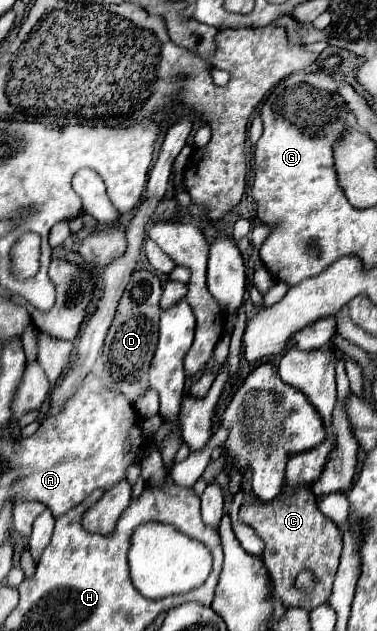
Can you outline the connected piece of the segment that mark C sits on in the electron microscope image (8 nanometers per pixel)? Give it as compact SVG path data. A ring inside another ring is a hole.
M301 486L295 490L283 488L281 496L271 502L259 502L249 494L239 510L239 522L251 526L263 540L265 548L261 558L269 570L273 592L285 608L305 606L305 610L313 610L329 600L335 572L339 566L339 556L343 550L343 532L335 522L321 514L321 510L317 508L317 500L311 494L311 486ZM303 568L309 568L317 576L313 592L305 594L293 586L297 574Z

